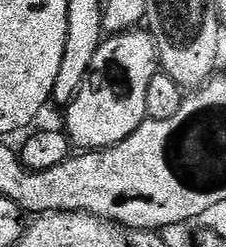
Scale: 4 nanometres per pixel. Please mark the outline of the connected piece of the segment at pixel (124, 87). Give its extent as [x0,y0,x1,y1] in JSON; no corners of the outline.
[63,28,159,151]

